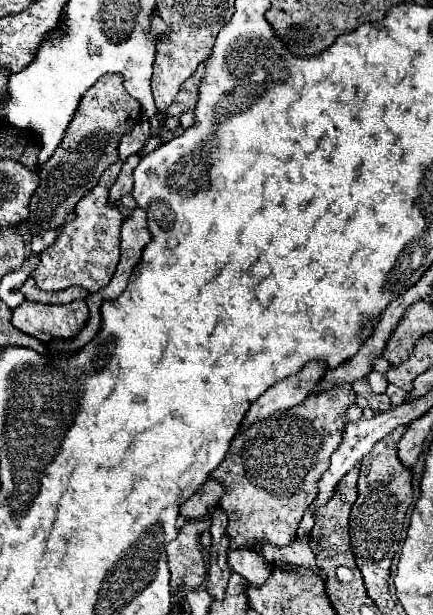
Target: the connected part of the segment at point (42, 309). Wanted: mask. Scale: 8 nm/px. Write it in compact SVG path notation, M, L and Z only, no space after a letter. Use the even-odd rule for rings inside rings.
M26 300L12 312L12 324L42 344L50 344L52 340L70 340L88 320L88 304L84 302L86 300L76 300L64 306L48 306Z

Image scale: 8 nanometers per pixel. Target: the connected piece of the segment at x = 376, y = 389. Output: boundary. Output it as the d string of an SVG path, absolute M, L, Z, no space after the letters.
M372 370L368 374L368 382L370 382L370 388L372 388L372 392L374 394L386 394L386 386L388 386L388 381L384 374L380 374L379 372Z

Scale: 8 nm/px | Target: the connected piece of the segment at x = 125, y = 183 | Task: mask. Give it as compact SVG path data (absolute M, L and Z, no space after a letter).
M138 154L128 156L128 160L124 162L124 166L122 166L122 170L120 170L120 174L118 174L112 190L110 190L110 200L112 202L118 202L124 194L130 194L132 192L132 180L130 178L132 178L132 172L138 166L138 162L140 162L140 156Z

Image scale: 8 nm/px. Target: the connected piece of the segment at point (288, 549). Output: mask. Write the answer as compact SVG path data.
M292 540L292 544L284 546L284 548L272 548L272 544L268 544L268 548L252 548L256 552L260 552L268 562L276 562L276 560L288 560L290 564L300 564L304 568L316 568L316 558L308 546L306 540Z

